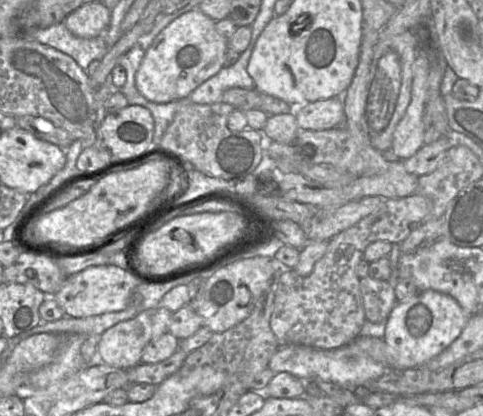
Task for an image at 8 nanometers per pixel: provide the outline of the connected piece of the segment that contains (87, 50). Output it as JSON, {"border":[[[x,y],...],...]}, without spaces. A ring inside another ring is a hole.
{"border":[[[64,23],[47,28],[21,28],[17,36],[38,41],[71,56],[85,71],[91,61],[101,60],[108,52],[104,34],[93,38],[78,37],[72,34]]]}

